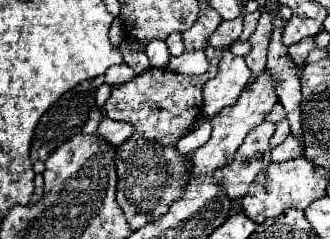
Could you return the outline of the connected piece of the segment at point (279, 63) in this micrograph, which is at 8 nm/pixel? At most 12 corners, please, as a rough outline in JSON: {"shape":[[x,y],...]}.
{"shape":[[275,16],[267,68],[287,110],[291,134],[301,134],[301,84],[287,46],[285,22]]}

